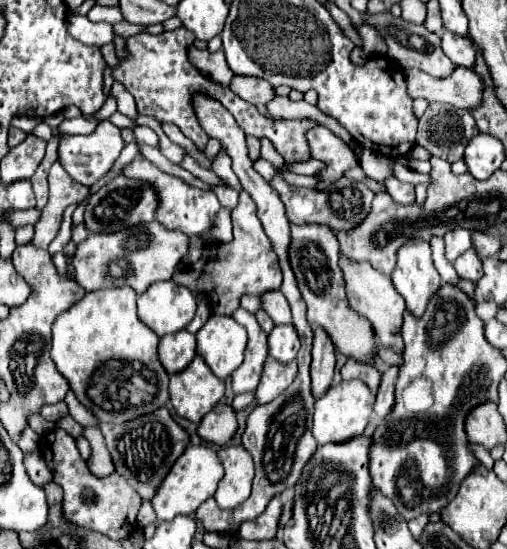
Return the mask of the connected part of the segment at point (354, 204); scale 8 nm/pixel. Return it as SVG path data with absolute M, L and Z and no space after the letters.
M278 173L274 175L270 185L280 193L280 199L282 199L284 207L286 207L286 217L294 225L322 223L322 225L330 225L332 229L348 231L348 229L356 227L364 219L364 215L368 215L370 203L374 199L374 191L370 191L362 181L352 181L352 179L346 179L346 177L342 177L328 191L322 191L322 193L306 189L306 187L288 185L282 179L282 175L278 175Z

